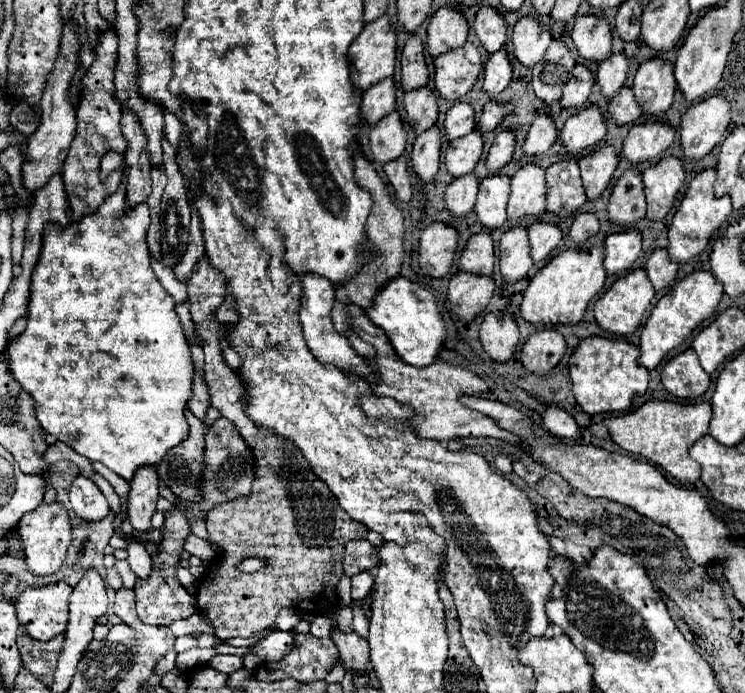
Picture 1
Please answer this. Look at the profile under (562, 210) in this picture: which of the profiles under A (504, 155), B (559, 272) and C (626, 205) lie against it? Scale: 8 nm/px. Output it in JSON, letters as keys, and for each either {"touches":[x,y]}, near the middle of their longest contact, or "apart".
{"A":"apart","B":"apart","C":"apart"}

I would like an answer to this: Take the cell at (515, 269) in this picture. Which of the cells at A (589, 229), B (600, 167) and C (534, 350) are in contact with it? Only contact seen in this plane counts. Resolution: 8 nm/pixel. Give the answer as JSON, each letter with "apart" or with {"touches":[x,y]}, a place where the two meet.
{"A":"apart","B":"apart","C":"apart"}

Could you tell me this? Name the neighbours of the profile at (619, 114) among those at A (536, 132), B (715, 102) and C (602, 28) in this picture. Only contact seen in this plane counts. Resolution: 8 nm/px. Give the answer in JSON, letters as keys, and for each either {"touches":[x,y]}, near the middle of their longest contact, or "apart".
{"A":"apart","B":"apart","C":"apart"}

